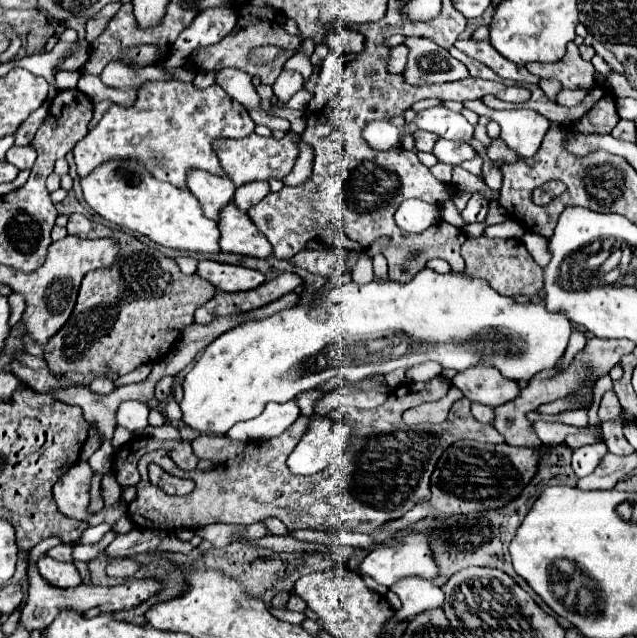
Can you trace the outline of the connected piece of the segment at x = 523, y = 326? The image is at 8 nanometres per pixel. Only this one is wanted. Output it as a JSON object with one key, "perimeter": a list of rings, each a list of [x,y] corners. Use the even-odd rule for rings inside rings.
{"perimeter":[[[425,267],[425,269],[421,269],[419,273],[415,273],[415,277],[409,279],[409,281],[375,279],[375,277],[373,277],[373,281],[371,281],[371,283],[365,283],[365,285],[349,283],[349,285],[341,285],[341,287],[335,287],[335,289],[321,287],[321,289],[317,291],[317,297],[313,299],[311,305],[301,305],[301,303],[299,303],[299,305],[291,307],[289,311],[279,311],[277,315],[271,315],[269,319],[245,321],[245,323],[241,323],[241,325],[237,325],[237,327],[233,327],[233,329],[229,329],[225,335],[217,337],[217,339],[203,351],[201,359],[193,365],[193,369],[191,369],[191,371],[185,375],[185,379],[183,379],[183,401],[181,401],[183,421],[185,421],[187,425],[191,425],[191,427],[193,427],[195,431],[199,431],[199,433],[225,435],[235,423],[257,417],[269,401],[285,403],[285,401],[293,399],[297,393],[301,393],[301,391],[305,391],[305,389],[319,387],[321,383],[325,383],[327,379],[331,379],[331,377],[335,377],[335,375],[341,375],[345,381],[351,381],[351,383],[353,383],[353,381],[361,381],[361,379],[365,379],[365,377],[369,377],[369,375],[375,375],[375,373],[383,373],[383,375],[385,375],[385,373],[391,373],[391,371],[395,371],[395,369],[409,369],[409,367],[413,367],[413,365],[417,365],[417,363],[423,363],[423,361],[435,361],[435,363],[439,363],[439,365],[443,365],[443,367],[451,367],[451,369],[455,369],[455,371],[465,371],[465,369],[469,369],[469,367],[473,367],[473,365],[493,365],[493,367],[497,367],[507,379],[523,379],[523,381],[529,381],[533,375],[537,375],[537,373],[541,373],[541,371],[545,371],[545,369],[553,369],[553,367],[557,365],[557,361],[561,359],[561,355],[563,355],[563,351],[565,351],[565,347],[567,347],[567,343],[569,343],[571,331],[573,331],[573,329],[571,329],[571,321],[569,321],[569,317],[567,317],[563,311],[551,313],[551,311],[547,311],[541,303],[517,303],[515,299],[503,297],[503,295],[499,295],[497,291],[493,291],[493,289],[489,287],[489,283],[485,283],[485,279],[473,279],[473,277],[469,277],[467,271],[437,273],[437,271],[429,269],[429,267]],[[315,307],[319,307],[317,317],[315,317],[316,311],[313,310]],[[491,331],[501,333],[501,335],[505,335],[505,337],[509,339],[509,355],[507,355],[507,357],[505,357],[505,355],[499,355],[499,353],[493,353],[491,357],[485,357],[487,353],[475,349],[473,343],[469,341],[471,337],[485,335],[485,333],[491,333]],[[257,367],[275,367],[275,377],[273,377],[273,375],[267,375],[265,371],[261,371],[261,369],[257,369]]]}

